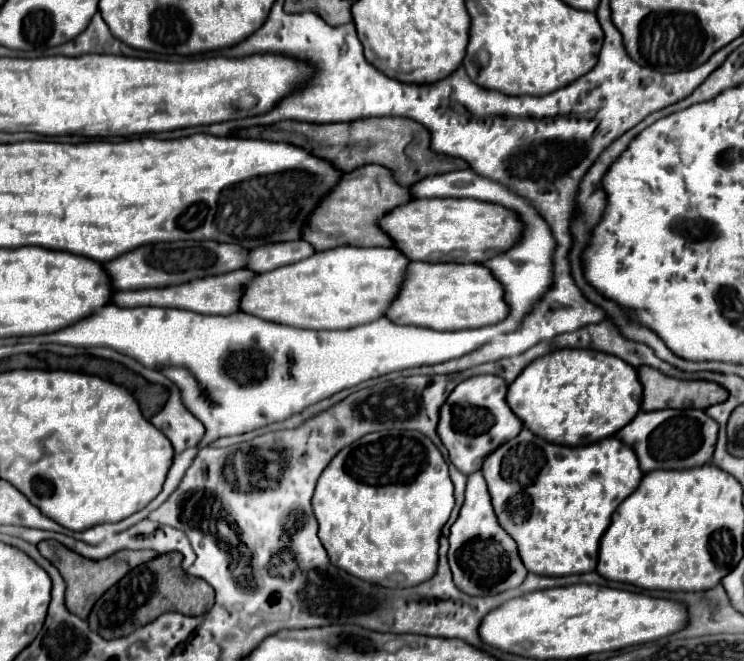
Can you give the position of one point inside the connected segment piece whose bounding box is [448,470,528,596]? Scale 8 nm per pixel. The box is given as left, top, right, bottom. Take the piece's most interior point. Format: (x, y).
(484, 558)

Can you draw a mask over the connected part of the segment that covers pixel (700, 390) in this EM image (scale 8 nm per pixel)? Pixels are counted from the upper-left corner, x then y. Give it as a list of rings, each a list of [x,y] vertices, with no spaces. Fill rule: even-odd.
[[[640,366],[638,368],[638,378],[640,384],[644,386],[642,392],[642,410],[660,410],[660,408],[702,408],[706,410],[712,404],[724,402],[728,398],[726,388],[722,388],[716,382],[708,382],[708,380],[678,380],[672,376],[662,374],[656,368],[650,366]]]

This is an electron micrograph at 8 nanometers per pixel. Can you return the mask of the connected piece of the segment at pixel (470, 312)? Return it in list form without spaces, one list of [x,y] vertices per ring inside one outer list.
[[[410,262],[410,272],[406,272],[406,288],[402,288],[402,298],[394,300],[394,308],[386,312],[396,324],[424,326],[434,330],[464,330],[480,328],[502,322],[510,312],[504,298],[504,288],[498,278],[482,264],[430,264],[430,262]]]

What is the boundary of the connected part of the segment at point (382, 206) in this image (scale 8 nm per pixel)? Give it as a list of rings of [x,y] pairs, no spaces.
[[[362,166],[354,172],[344,174],[342,184],[322,200],[318,212],[310,216],[310,224],[302,238],[306,238],[318,252],[336,248],[336,246],[394,246],[394,240],[380,228],[382,216],[394,208],[414,200],[408,186],[402,186],[394,180],[394,174],[386,166]]]

